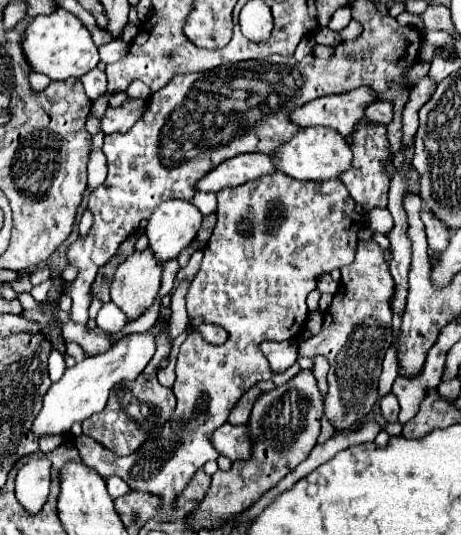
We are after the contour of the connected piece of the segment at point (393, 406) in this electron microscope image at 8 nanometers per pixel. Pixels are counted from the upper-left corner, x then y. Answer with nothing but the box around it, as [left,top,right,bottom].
[379,393,400,423]

